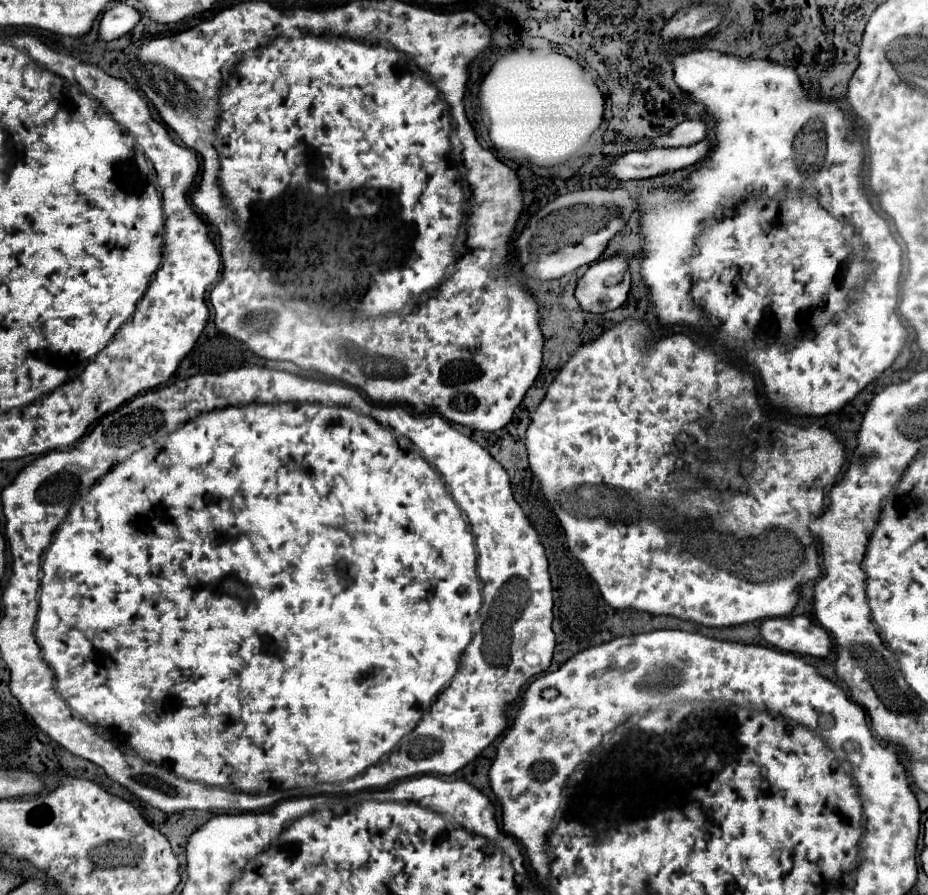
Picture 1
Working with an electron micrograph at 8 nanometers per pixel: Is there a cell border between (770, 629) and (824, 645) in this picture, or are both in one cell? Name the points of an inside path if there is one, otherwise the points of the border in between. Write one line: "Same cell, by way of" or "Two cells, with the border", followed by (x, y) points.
Same cell, by way of (783, 623), (797, 634)

